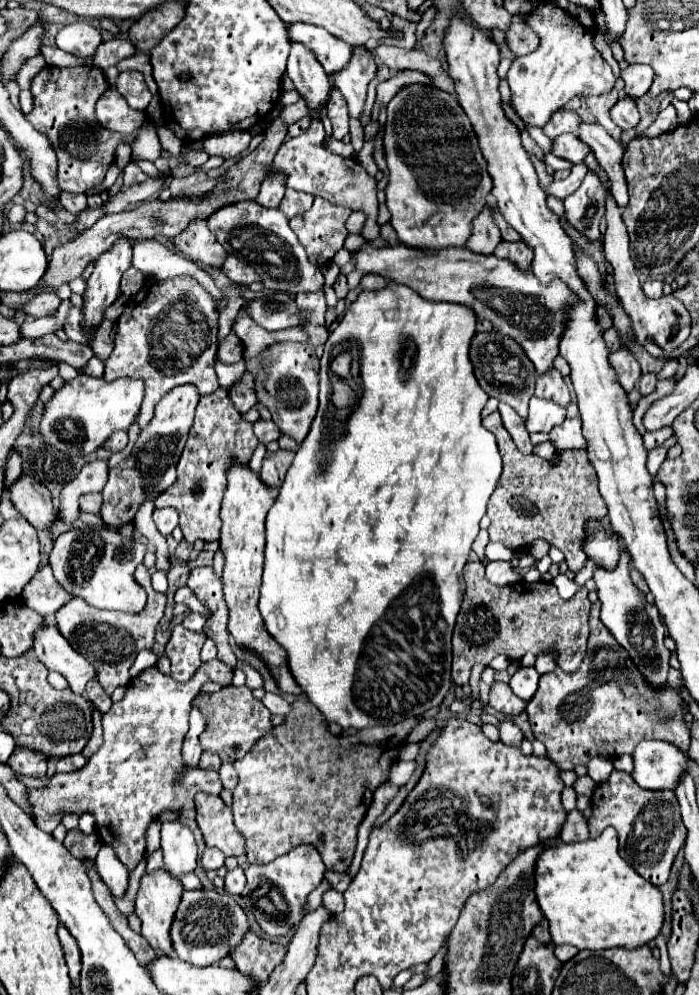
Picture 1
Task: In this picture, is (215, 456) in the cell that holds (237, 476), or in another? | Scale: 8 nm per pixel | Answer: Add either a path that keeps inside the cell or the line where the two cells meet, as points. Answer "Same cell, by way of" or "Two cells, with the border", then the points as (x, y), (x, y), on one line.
Two cells, with the border (218, 541), (222, 527), (220, 518), (221, 503), (227, 486), (226, 472), (229, 463), (233, 459), (248, 463)

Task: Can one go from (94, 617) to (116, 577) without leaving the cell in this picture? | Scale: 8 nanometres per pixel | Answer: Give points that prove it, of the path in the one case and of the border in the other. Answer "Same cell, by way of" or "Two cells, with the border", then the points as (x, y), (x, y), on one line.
Two cells, with the border (73, 597), (83, 598), (94, 608), (138, 613), (146, 605), (147, 594), (144, 588), (136, 582), (134, 572), (143, 563)

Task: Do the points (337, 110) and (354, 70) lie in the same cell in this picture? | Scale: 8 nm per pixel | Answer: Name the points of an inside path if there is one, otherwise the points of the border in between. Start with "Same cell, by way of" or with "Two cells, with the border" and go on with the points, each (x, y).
Two cells, with the border (333, 89), (340, 91), (341, 95), (344, 96), (345, 103), (347, 103), (348, 105), (349, 115), (351, 117)

